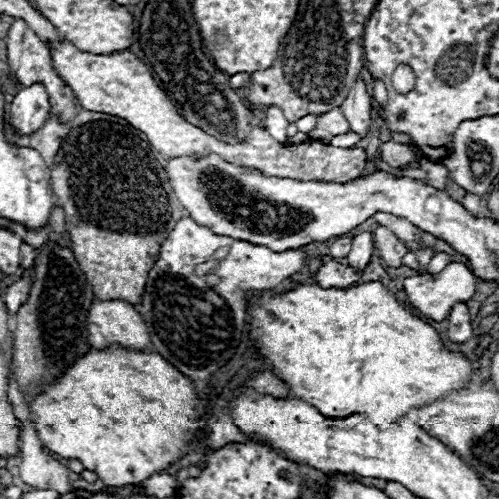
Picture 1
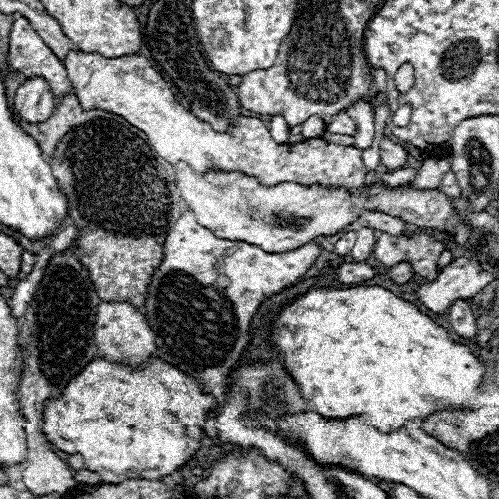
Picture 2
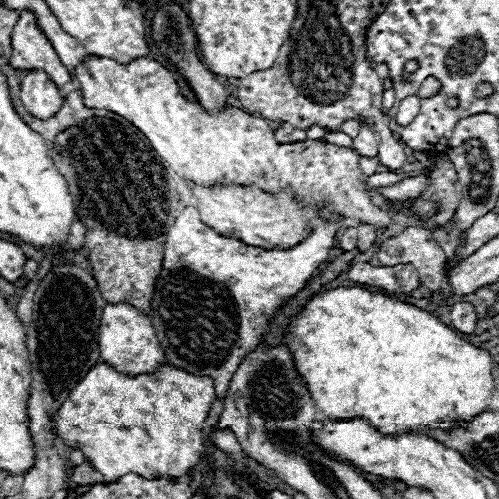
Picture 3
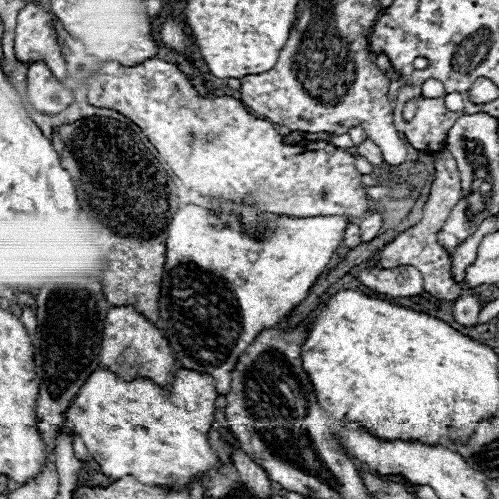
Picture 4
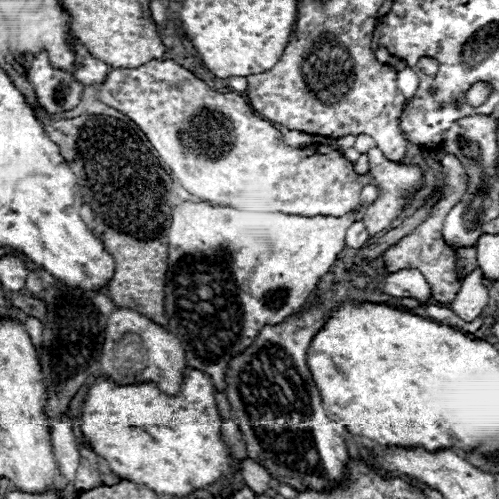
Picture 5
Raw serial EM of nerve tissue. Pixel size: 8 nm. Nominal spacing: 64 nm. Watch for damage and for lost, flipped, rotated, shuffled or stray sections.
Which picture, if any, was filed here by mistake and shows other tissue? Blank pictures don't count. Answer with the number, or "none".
none

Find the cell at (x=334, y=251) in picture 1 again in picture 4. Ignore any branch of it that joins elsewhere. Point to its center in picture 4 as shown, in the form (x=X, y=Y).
(x=352, y=237)

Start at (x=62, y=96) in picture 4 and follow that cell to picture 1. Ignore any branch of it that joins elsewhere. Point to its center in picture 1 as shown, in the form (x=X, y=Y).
(x=32, y=106)

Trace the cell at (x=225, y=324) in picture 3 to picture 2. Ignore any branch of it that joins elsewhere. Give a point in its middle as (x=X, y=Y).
(x=204, y=336)

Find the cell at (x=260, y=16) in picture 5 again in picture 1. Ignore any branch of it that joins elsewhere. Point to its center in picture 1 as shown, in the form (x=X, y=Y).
(x=243, y=19)

